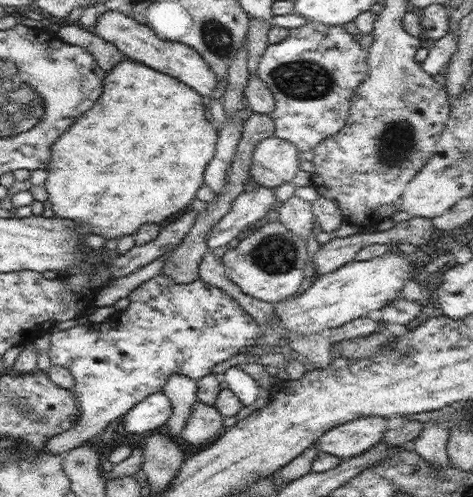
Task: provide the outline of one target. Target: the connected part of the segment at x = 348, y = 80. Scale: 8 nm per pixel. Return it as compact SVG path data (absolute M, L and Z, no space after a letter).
M316 21L292 28L286 38L269 44L260 59L257 76L275 96L275 109L270 114L275 122L274 136L292 142L302 154L313 151L322 140L342 130L347 124L354 91L368 72L367 54L368 51L360 47L342 25L325 25Z

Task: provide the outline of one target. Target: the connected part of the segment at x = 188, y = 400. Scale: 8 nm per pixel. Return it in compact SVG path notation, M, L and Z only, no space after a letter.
M171 374L163 384L163 393L172 403L172 415L166 422L170 436L179 440L179 434L190 420L191 410L197 401L197 381L185 374Z

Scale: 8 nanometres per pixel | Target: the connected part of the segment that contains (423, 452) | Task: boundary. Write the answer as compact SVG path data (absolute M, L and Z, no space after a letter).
M426 423L422 432L410 443L411 448L433 468L449 470L451 468L451 460L447 455L449 431L448 426L444 428L438 424Z

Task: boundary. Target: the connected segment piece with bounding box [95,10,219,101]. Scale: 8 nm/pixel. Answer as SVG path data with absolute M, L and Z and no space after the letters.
M107 10L102 16L99 16L95 28L98 36L114 44L128 58L181 80L184 84L197 90L207 101L214 94L219 78L212 72L204 57L191 46L158 38L158 35L149 26L138 22L132 16L118 12L118 10Z

